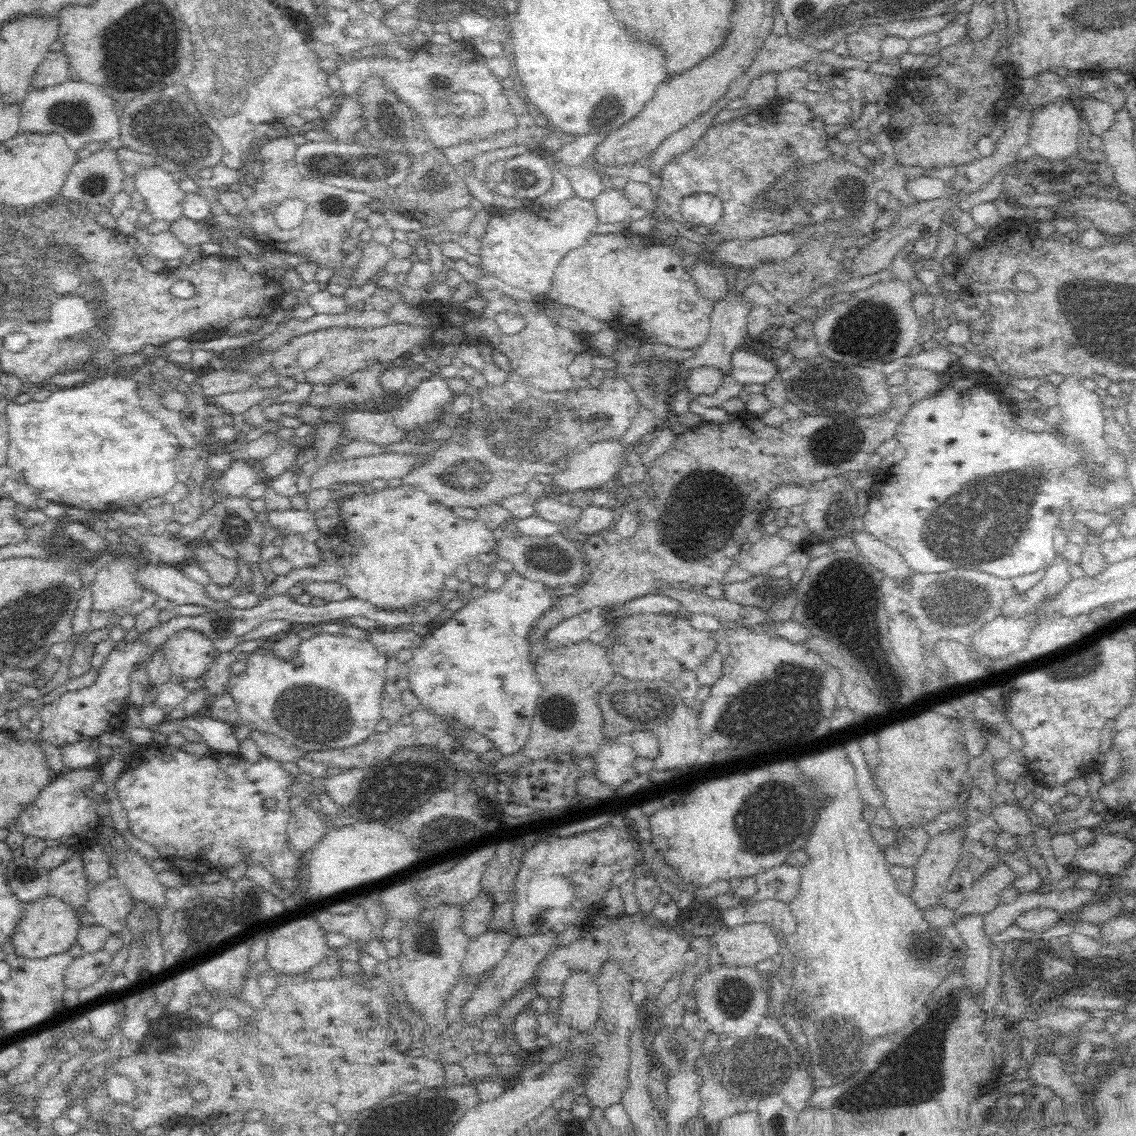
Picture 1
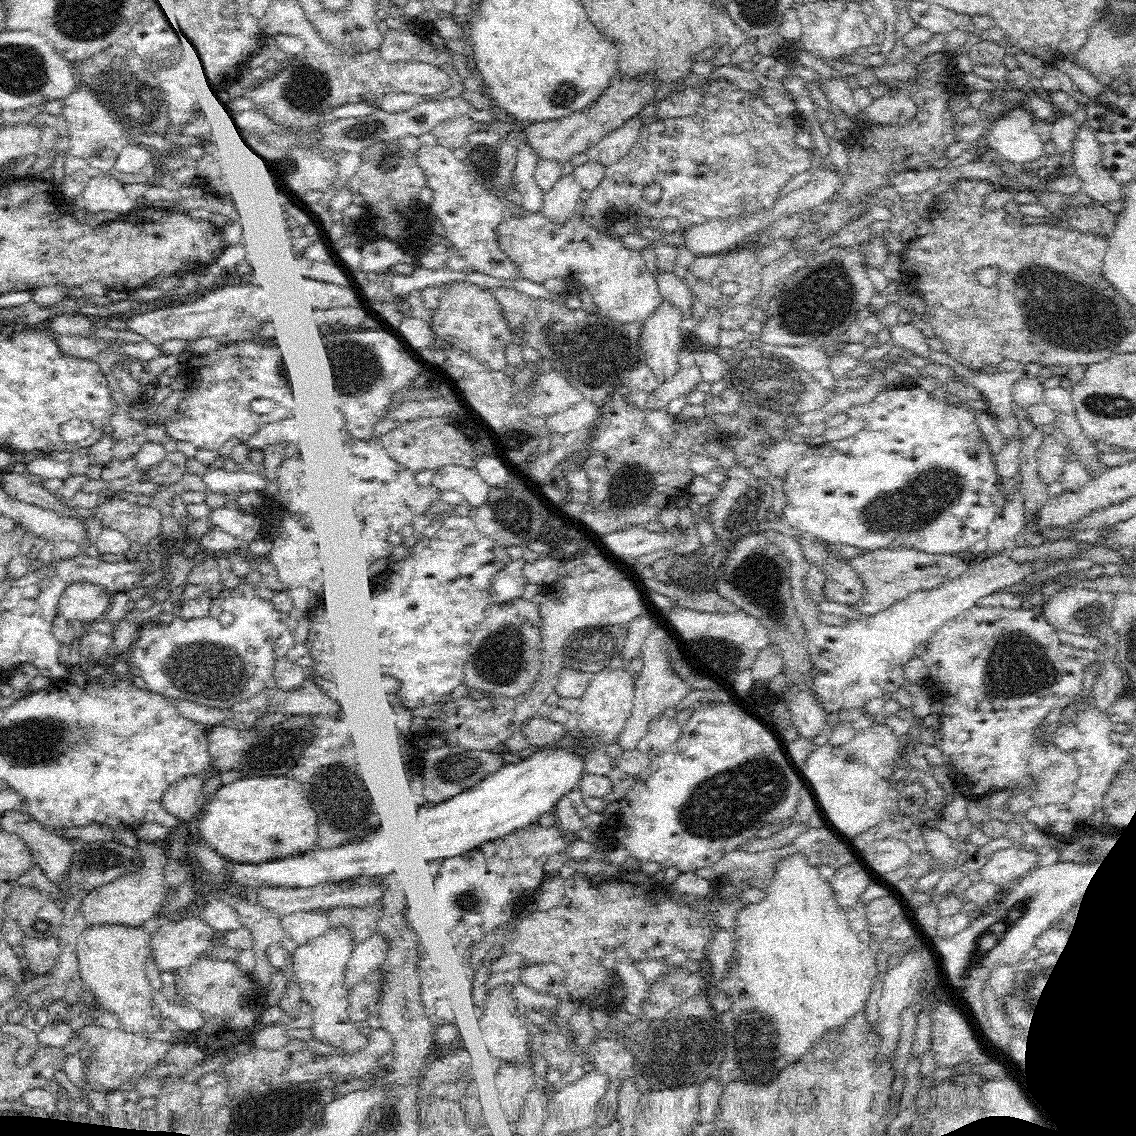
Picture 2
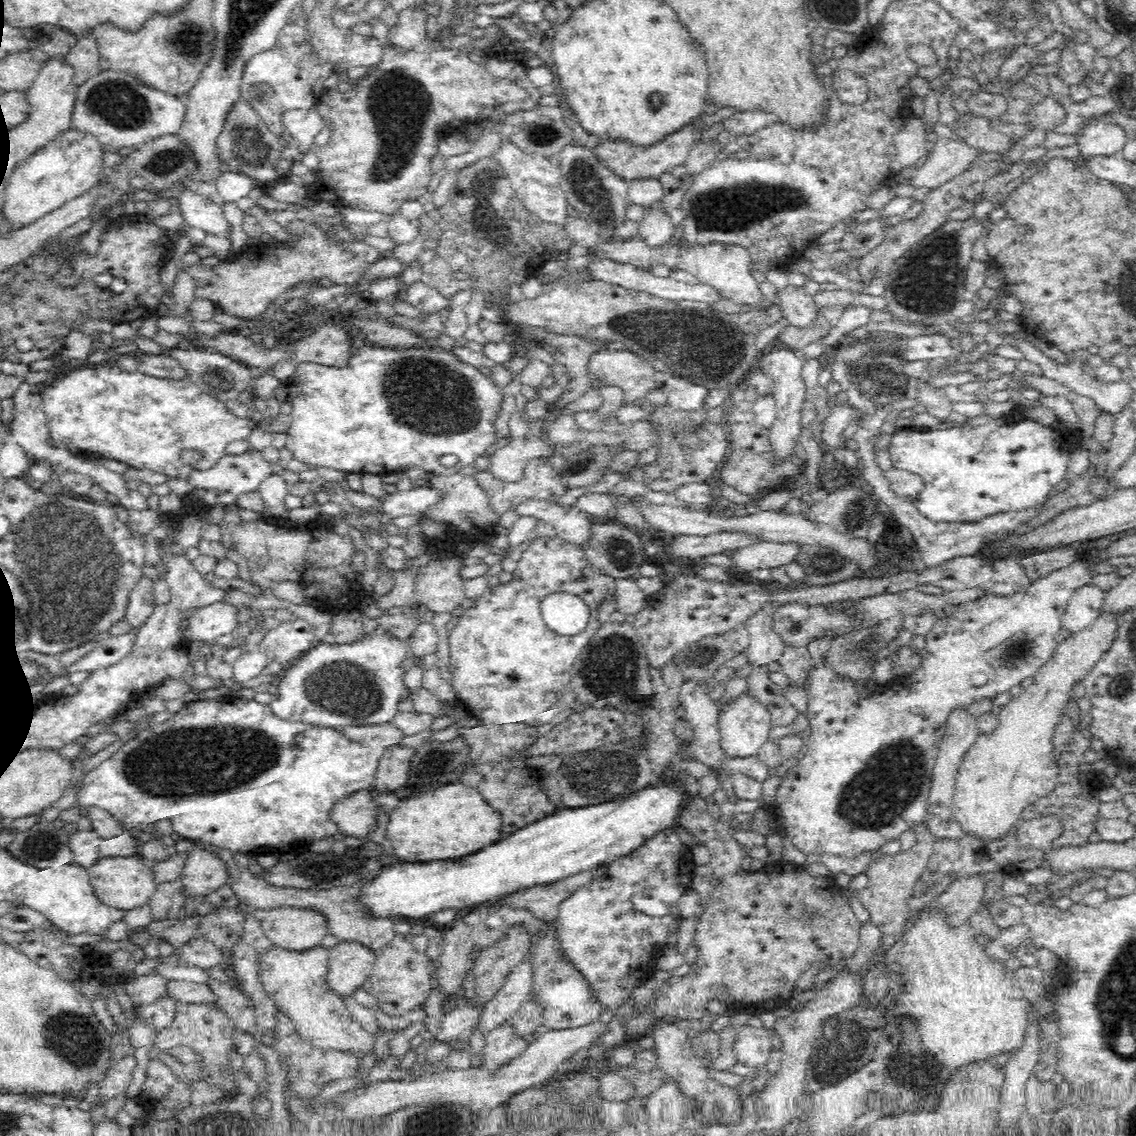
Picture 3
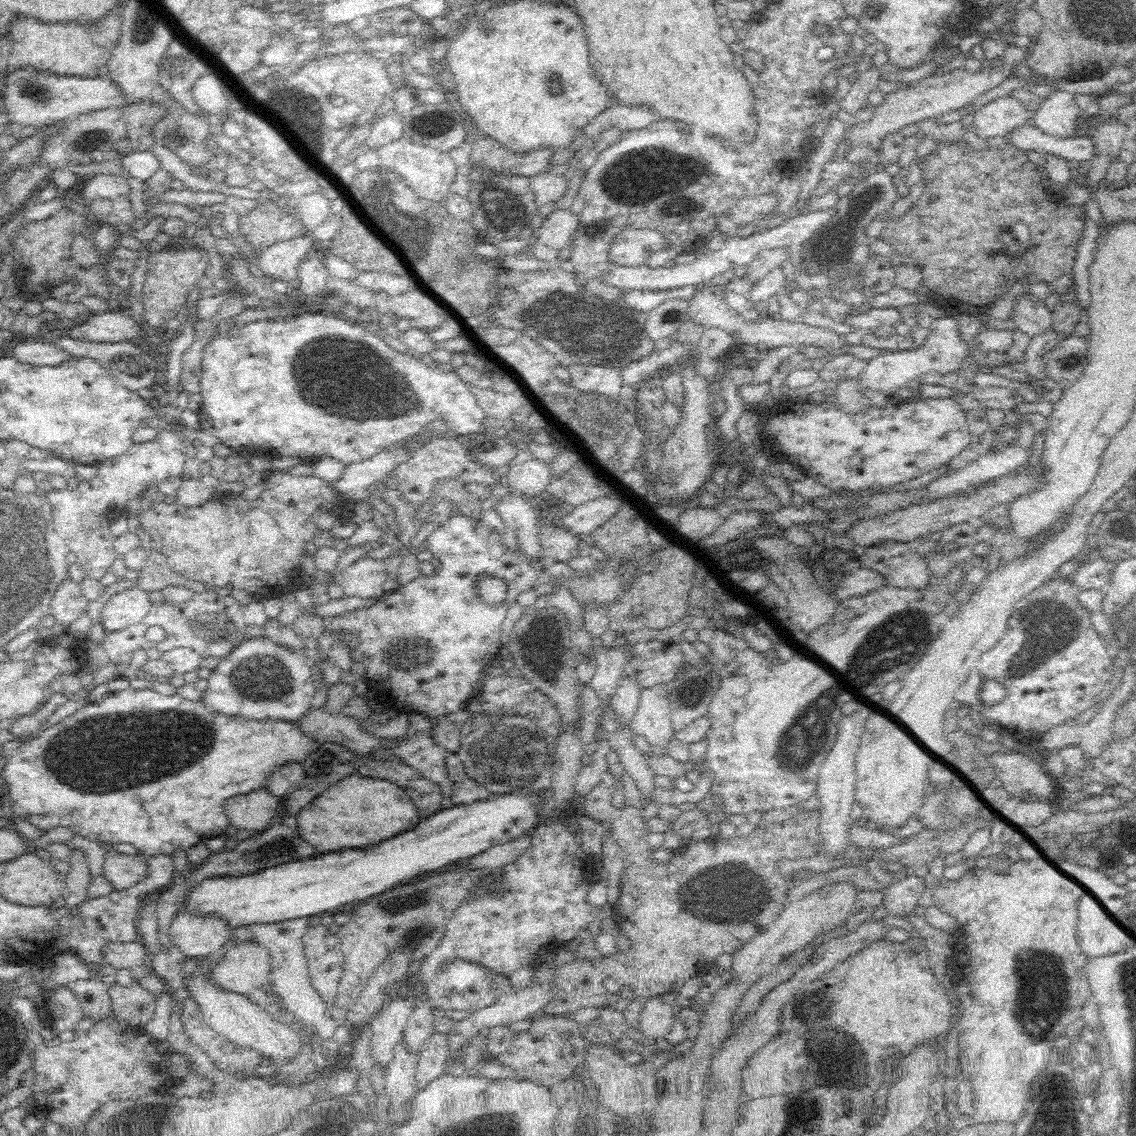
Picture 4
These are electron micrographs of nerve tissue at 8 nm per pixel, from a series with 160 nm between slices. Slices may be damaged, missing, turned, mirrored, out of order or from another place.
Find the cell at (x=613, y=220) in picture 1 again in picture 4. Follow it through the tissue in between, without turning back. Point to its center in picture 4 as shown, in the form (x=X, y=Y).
(x=557, y=232)

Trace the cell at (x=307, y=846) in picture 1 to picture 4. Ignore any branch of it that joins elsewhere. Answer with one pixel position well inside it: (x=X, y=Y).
(x=255, y=811)

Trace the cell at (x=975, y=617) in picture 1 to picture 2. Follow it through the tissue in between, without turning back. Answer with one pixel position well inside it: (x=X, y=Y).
(x=893, y=574)

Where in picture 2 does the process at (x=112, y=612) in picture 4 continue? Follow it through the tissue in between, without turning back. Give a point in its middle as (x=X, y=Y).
(x=81, y=603)

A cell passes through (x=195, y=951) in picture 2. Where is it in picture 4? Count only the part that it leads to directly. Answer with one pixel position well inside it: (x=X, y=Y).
(x=246, y=970)

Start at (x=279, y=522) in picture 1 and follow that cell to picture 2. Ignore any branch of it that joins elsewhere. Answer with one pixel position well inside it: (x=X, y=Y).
(x=218, y=481)

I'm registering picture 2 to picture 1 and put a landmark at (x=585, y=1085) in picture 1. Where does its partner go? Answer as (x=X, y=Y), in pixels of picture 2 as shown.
(x=497, y=1063)

